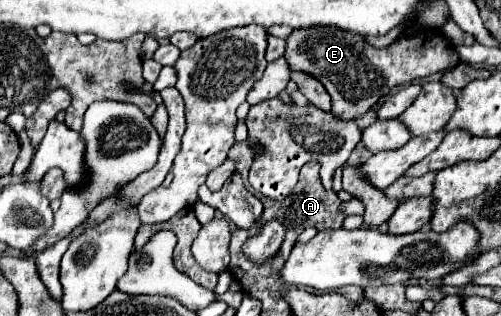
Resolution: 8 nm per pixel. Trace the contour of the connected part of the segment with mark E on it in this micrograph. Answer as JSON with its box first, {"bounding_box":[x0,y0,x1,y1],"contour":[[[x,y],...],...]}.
{"bounding_box":[283,27,459,119],"contour":[[[339,27],[293,29],[283,57],[291,71],[313,75],[327,87],[327,93],[333,99],[333,115],[341,119],[357,119],[391,89],[425,79],[433,73],[443,73],[459,63],[457,51],[439,29],[423,29],[411,37],[401,37],[385,49],[375,49],[365,43],[363,35],[353,35]]]}

